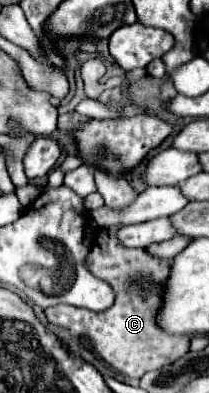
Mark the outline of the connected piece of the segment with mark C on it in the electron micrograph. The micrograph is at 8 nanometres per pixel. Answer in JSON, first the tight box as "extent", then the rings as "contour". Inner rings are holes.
{"extent":[45,227,189,377],"contour":[[[119,227],[97,231],[89,253],[89,269],[93,275],[109,281],[115,291],[115,303],[103,313],[73,305],[55,305],[45,309],[47,319],[53,325],[69,329],[73,335],[89,337],[95,351],[119,373],[127,377],[143,377],[147,371],[159,369],[177,361],[189,351],[189,337],[167,335],[155,325],[155,315],[163,301],[163,283],[169,275],[169,261],[157,259],[143,249],[129,249],[119,245],[115,233]]]}

